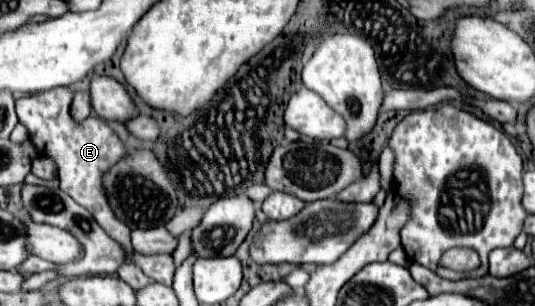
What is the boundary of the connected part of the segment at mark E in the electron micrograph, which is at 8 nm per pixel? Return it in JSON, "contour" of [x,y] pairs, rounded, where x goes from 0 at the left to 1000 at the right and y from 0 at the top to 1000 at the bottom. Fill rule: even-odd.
{"contour":[[[107,288],[77,307],[58,307],[43,314],[32,327],[32,379],[36,392],[50,412],[58,464],[69,477],[77,510],[92,510],[107,529],[107,582],[114,595],[114,621],[125,627],[144,667],[159,673],[181,732],[207,771],[215,778],[237,824],[245,824],[245,791],[241,791],[241,745],[215,712],[215,699],[204,686],[200,647],[189,614],[189,569],[207,549],[215,529],[222,529],[237,484],[230,464],[215,444],[215,431],[189,399],[185,386],[163,386],[151,405],[144,405],[133,386],[129,346],[133,346],[136,307],[125,288]]]}

